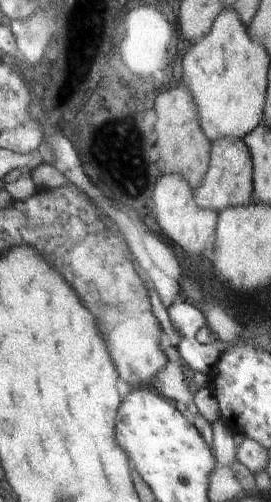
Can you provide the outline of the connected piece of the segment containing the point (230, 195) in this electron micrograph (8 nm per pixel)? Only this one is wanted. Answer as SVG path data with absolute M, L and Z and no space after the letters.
M225 136L216 139L211 148L211 166L200 186L193 190L200 208L223 211L232 205L252 205L255 202L253 160L250 149L241 138Z

